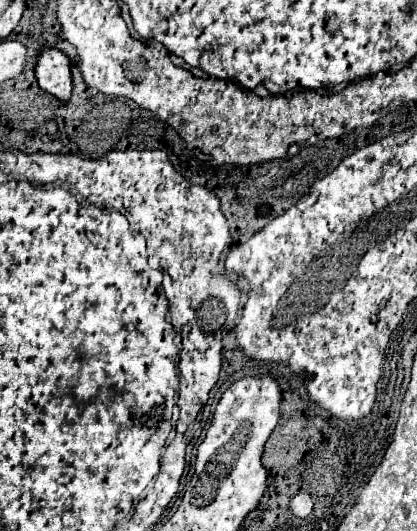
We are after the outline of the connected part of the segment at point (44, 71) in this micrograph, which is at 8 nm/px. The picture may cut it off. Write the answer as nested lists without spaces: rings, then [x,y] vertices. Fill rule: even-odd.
[[[45,48],[37,60],[35,74],[39,86],[49,94],[57,96],[63,102],[71,100],[73,82],[71,82],[71,60],[53,48]]]

